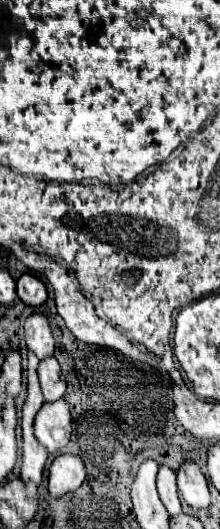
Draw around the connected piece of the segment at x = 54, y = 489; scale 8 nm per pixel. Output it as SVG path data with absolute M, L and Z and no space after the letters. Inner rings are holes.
M59 455L49 467L49 493L55 499L61 499L67 493L73 493L85 481L85 465L79 457Z

